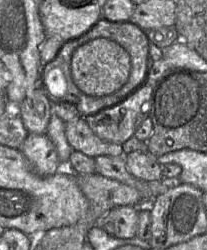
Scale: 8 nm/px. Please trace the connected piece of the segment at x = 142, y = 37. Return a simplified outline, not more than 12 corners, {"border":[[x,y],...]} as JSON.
{"border":[[102,17],[80,37],[115,41],[128,52],[128,81],[119,99],[149,70],[148,34],[131,21]]}

